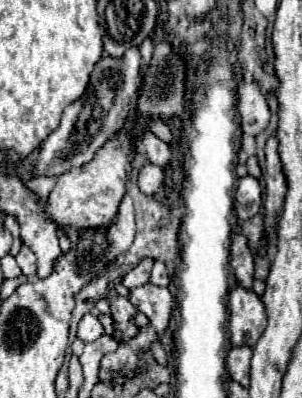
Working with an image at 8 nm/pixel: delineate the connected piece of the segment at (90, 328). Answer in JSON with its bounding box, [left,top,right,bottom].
[78,320,104,342]

